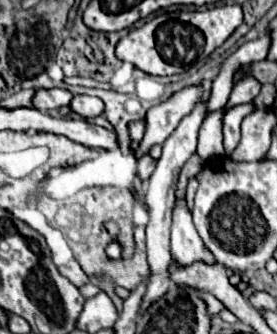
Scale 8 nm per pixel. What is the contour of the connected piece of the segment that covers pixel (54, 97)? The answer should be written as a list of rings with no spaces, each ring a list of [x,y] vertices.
[[[37,88],[35,94],[33,94],[33,106],[41,112],[47,112],[51,108],[61,108],[61,106],[67,106],[71,102],[73,94],[63,90],[63,88]]]

